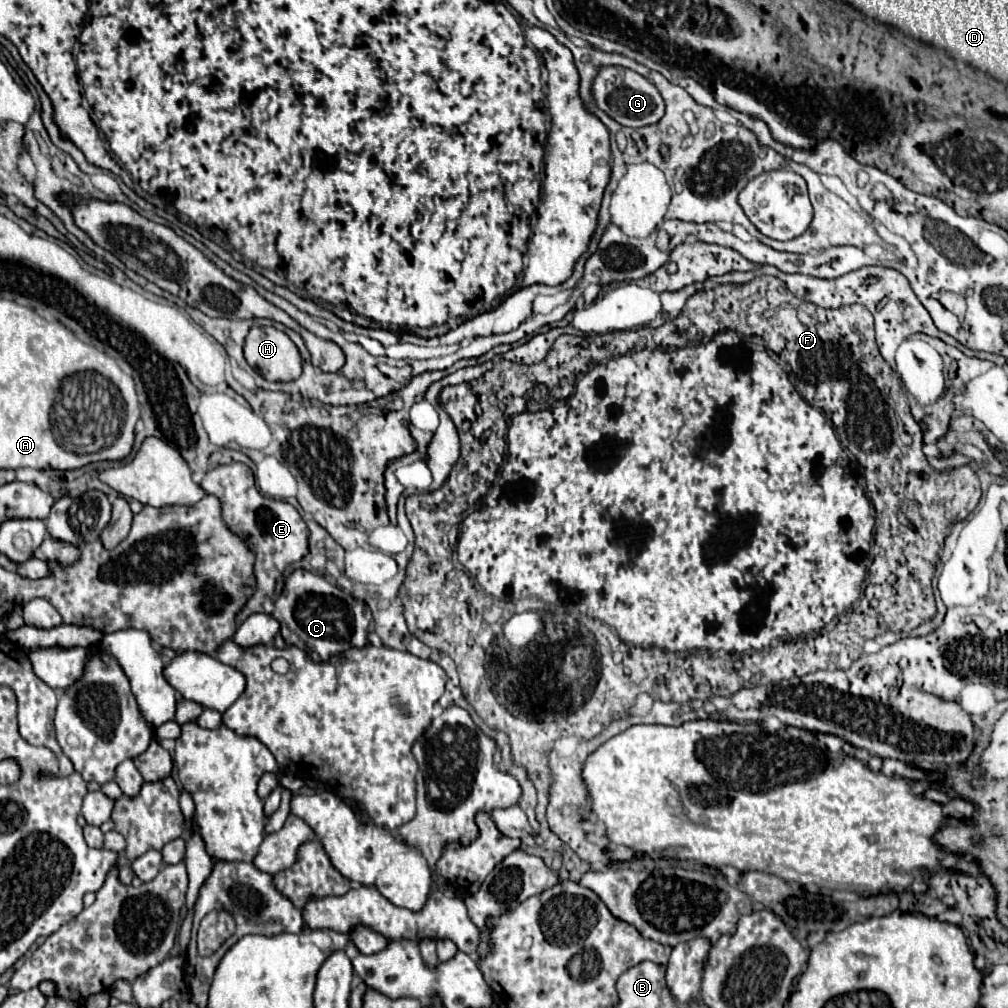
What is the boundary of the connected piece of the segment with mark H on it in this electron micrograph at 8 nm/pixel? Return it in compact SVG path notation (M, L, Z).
M253 327L249 331L245 359L267 381L293 381L303 371L299 349L275 327Z

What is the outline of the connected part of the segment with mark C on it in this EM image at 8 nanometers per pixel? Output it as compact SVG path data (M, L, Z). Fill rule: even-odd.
M305 569L291 573L283 593L275 601L273 617L281 623L281 637L285 643L307 651L307 655L317 663L331 659L333 655L341 655L351 647L369 645L367 635L371 625L371 611L367 603L353 599L349 593L329 583L319 573Z

